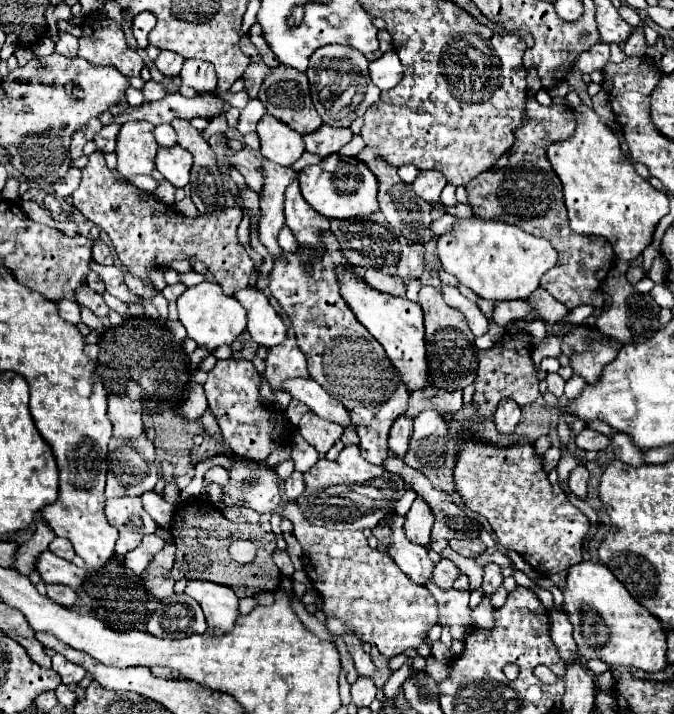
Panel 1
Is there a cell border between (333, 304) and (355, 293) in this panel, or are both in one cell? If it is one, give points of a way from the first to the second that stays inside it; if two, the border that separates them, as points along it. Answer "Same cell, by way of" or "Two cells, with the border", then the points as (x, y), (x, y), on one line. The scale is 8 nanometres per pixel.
Two cells, with the border (356, 269), (352, 271), (339, 269), (337, 271), (341, 282), (341, 297), (348, 303), (356, 318), (379, 343)

